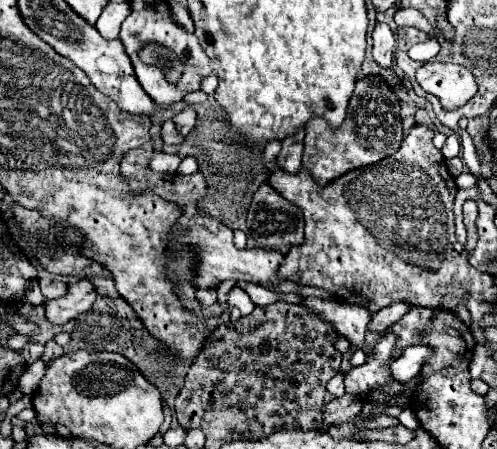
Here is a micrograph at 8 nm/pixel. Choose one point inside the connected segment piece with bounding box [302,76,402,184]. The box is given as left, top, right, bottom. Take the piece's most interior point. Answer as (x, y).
(372, 130)

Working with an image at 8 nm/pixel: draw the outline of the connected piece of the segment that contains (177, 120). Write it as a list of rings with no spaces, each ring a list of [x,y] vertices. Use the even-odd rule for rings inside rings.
[[[186,108],[184,112],[180,112],[180,114],[174,116],[174,124],[176,124],[178,132],[182,136],[186,136],[194,128],[194,124],[196,124],[196,112],[192,108]]]

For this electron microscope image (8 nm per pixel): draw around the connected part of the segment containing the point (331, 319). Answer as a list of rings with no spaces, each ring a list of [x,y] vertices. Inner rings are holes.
[[[316,296],[302,298],[302,304],[308,306],[310,312],[316,312],[316,316],[324,316],[332,328],[336,328],[336,334],[350,340],[352,344],[362,344],[366,336],[368,322],[372,314],[362,306],[344,304],[338,300],[322,300]]]

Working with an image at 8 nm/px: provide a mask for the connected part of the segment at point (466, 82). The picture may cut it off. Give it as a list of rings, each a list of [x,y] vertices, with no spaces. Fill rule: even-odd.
[[[452,62],[422,64],[416,70],[416,82],[426,94],[438,96],[444,110],[456,110],[456,106],[464,106],[478,90],[468,68]]]

